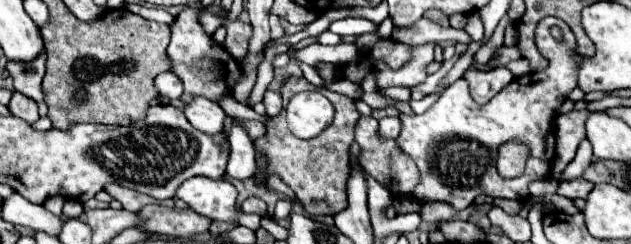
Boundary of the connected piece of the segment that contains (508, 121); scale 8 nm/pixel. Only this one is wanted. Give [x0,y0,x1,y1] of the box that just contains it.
[396,17,584,211]

